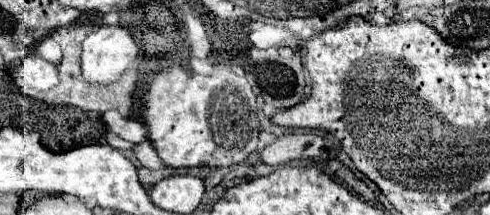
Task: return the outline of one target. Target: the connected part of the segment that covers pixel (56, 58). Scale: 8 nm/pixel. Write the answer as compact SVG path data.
M51 37L43 39L43 41L35 47L35 53L41 55L43 59L55 63L55 65L61 61L61 47L59 47L59 43L55 43Z

